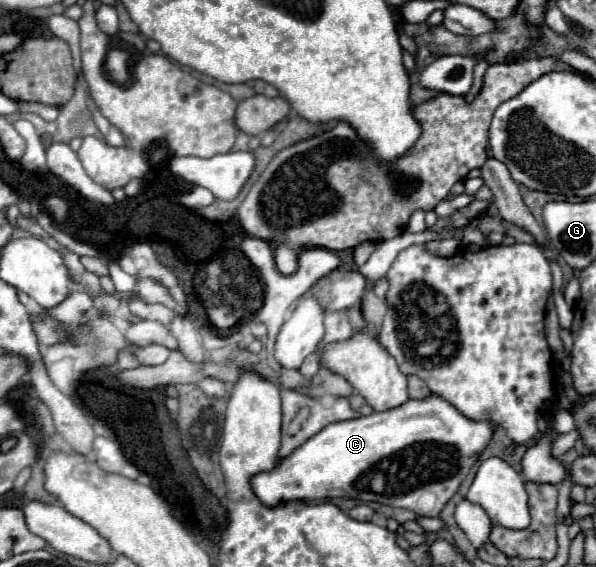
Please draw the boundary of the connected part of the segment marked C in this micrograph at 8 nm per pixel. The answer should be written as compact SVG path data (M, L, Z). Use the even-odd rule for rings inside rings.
M437 395L423 401L409 399L397 409L327 425L271 471L253 475L251 491L267 507L287 501L351 497L363 503L377 501L403 507L421 517L439 517L471 465L487 447L491 435L491 423L463 417L451 403Z

